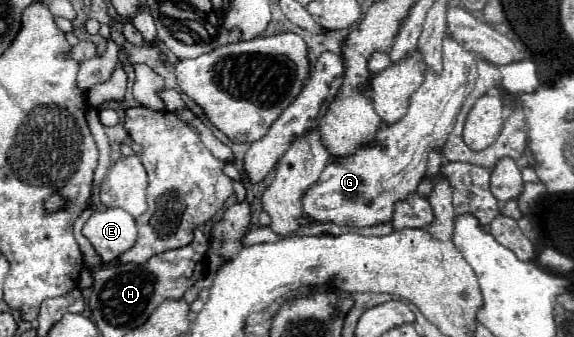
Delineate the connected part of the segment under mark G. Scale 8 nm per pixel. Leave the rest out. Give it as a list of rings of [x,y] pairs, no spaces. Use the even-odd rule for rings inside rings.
[[[452,36],[444,38],[444,70],[442,74],[426,72],[422,86],[412,94],[408,112],[392,126],[382,126],[376,142],[358,146],[350,156],[336,158],[322,172],[320,180],[308,188],[302,198],[304,212],[314,222],[374,226],[392,220],[396,200],[404,200],[416,192],[426,176],[428,152],[440,150],[454,128],[462,102],[472,92],[476,80],[476,56],[464,50]]]

